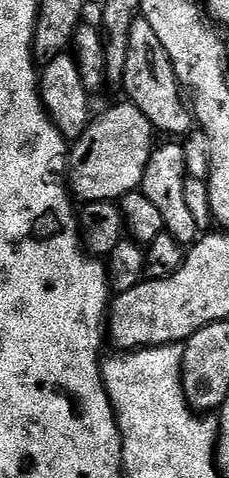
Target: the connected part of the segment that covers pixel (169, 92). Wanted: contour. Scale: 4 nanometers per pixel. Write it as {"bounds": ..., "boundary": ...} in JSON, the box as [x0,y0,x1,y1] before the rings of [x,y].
{"bounds":[122,17,194,137],"boundary":[[[138,17],[132,22],[130,29],[130,53],[126,57],[126,73],[124,74],[124,82],[122,90],[125,91],[127,102],[133,103],[147,117],[157,132],[160,131],[164,137],[183,137],[193,130],[194,116],[192,108],[186,102],[185,96],[182,94],[180,82],[176,80],[176,74],[172,68],[170,57],[162,49],[162,45],[158,41],[158,37],[154,37],[154,29],[150,29],[150,21],[146,21],[143,17]]]}

